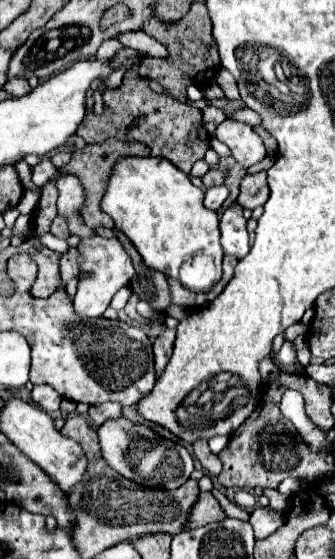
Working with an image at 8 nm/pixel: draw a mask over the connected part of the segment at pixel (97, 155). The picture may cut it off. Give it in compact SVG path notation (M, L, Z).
M103 140L99 144L85 144L83 148L75 150L71 154L71 160L59 168L61 174L73 174L81 180L81 186L85 188L85 204L93 204L93 230L103 226L103 228L113 228L113 220L111 216L103 214L101 208L99 208L99 202L105 194L105 186L107 186L107 180L109 180L109 174L111 174L111 168L113 164L117 162L119 156L149 156L149 148L145 144L139 144L139 142L125 142L125 140Z

